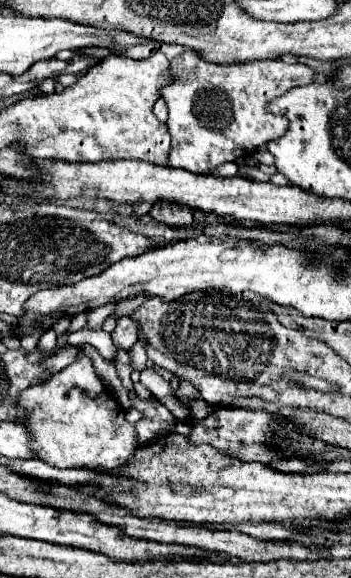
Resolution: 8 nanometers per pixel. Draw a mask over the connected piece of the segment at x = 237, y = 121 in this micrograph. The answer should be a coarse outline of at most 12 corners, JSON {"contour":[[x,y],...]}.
{"contour":[[171,61],[169,165],[191,173],[281,137],[265,105],[303,63]]}

